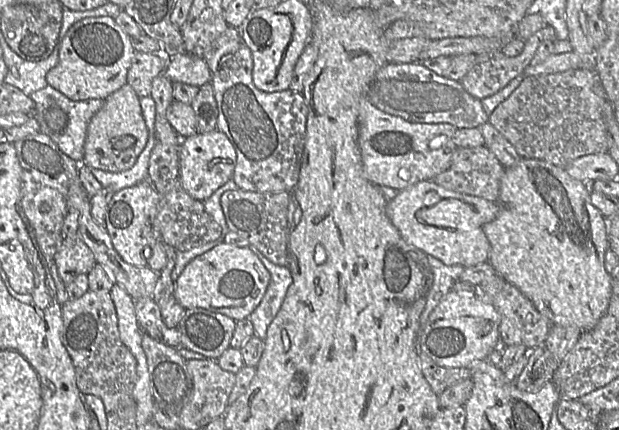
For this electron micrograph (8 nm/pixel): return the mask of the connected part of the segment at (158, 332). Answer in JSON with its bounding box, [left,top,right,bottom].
[135,297,181,348]

